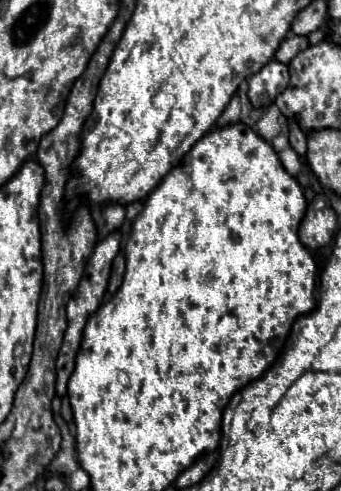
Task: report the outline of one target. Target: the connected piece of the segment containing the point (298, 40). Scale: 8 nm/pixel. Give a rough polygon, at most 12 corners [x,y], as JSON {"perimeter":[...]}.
{"perimeter":[[289,35],[275,53],[279,63],[289,63],[309,47],[307,37]]}

